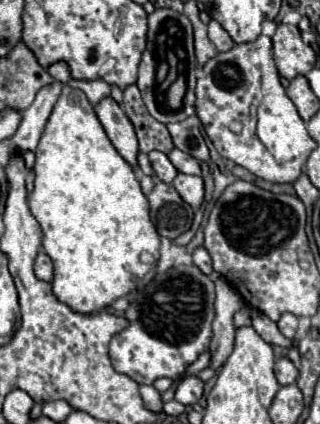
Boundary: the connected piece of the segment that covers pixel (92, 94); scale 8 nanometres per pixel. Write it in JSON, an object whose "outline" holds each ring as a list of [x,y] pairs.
{"outline":[[[69,79],[67,85],[79,87],[79,89],[87,95],[87,99],[89,99],[93,105],[97,105],[97,101],[101,101],[101,97],[107,97],[107,95],[111,93],[111,87],[109,87],[105,81],[101,81],[101,79],[93,79],[93,81]]]}

